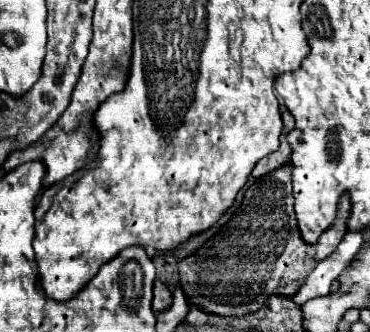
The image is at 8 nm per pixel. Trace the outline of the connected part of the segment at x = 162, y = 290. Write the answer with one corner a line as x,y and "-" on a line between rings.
156,281
154,283
154,299
152,299
152,309
154,313
162,313
172,305
172,291
162,283

